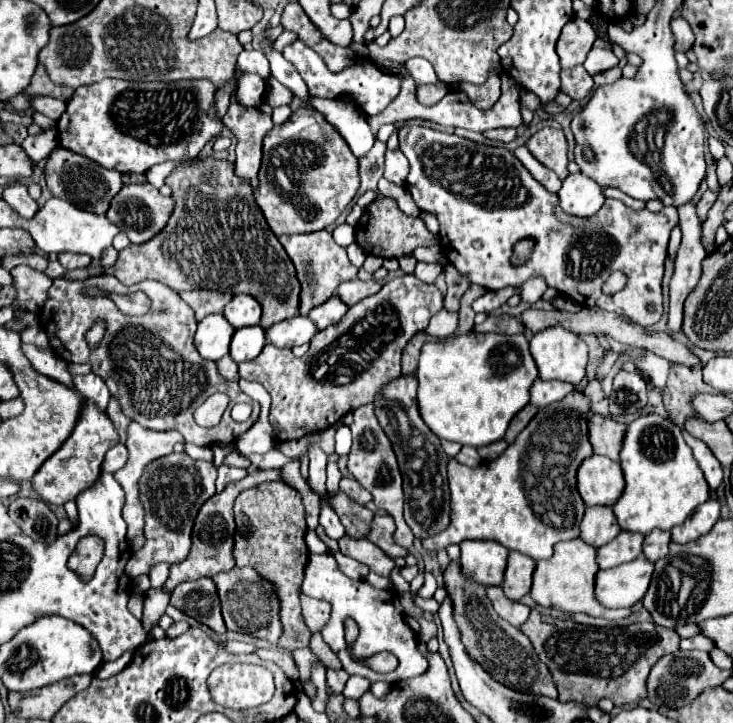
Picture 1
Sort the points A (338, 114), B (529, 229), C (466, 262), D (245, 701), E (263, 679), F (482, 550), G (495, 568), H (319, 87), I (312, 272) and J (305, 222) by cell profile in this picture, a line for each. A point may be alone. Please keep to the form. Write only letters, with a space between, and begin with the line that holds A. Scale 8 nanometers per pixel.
A
B C
D E
F G
H
I
J

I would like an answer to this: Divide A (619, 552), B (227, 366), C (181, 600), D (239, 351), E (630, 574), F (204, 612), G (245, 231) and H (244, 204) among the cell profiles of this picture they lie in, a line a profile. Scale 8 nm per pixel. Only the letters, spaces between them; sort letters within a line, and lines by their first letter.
A
B
C F
D
E
G H

